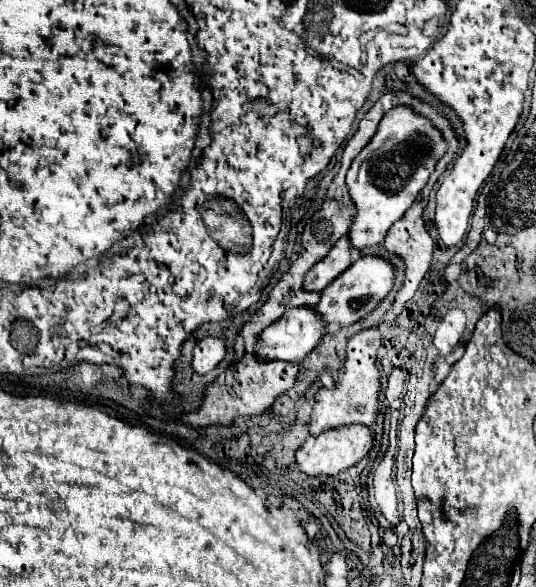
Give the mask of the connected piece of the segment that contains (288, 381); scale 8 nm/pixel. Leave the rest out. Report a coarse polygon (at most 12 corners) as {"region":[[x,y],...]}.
{"region":[[249,350],[235,384],[207,386],[191,426],[231,426],[261,416],[295,386],[295,362],[261,362]]}

